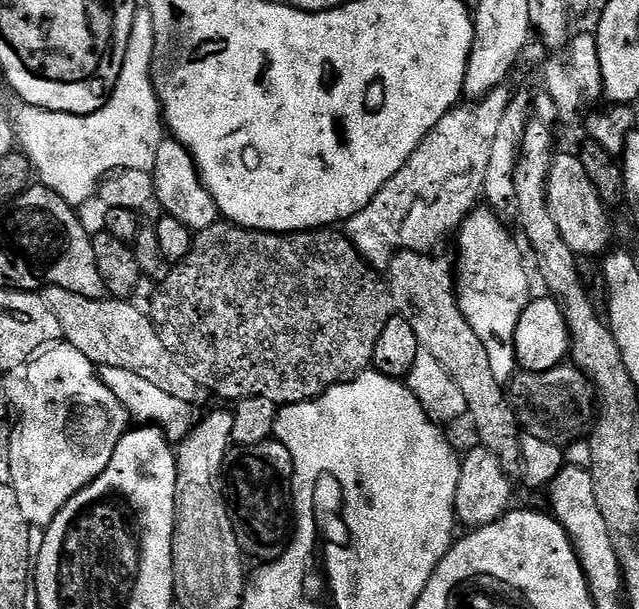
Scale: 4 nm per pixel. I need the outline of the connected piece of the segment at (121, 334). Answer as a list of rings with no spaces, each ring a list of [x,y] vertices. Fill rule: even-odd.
[[[45,288],[42,295],[50,310],[54,310],[58,322],[62,322],[64,340],[82,350],[92,364],[101,369],[130,370],[130,374],[146,378],[146,382],[166,390],[166,394],[193,406],[210,400],[208,389],[188,373],[166,346],[162,346],[162,338],[147,311],[139,312],[128,300],[82,298],[82,294],[61,288]]]

